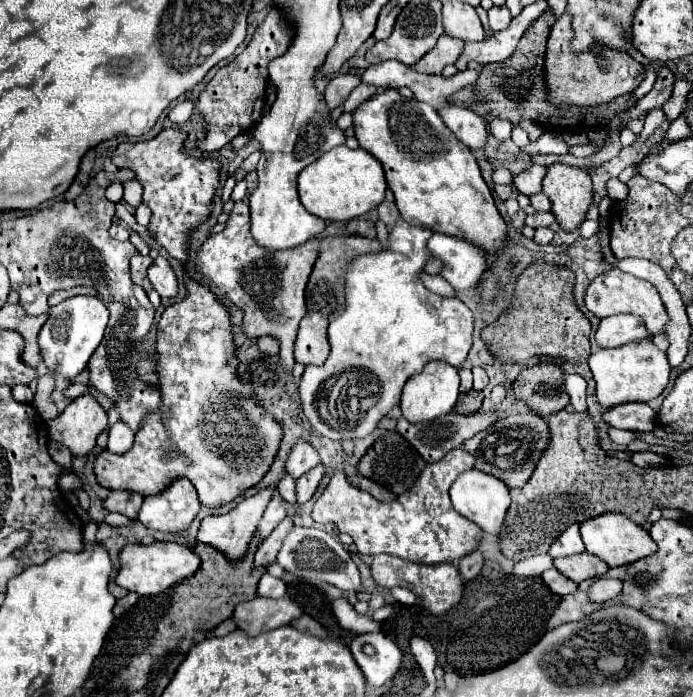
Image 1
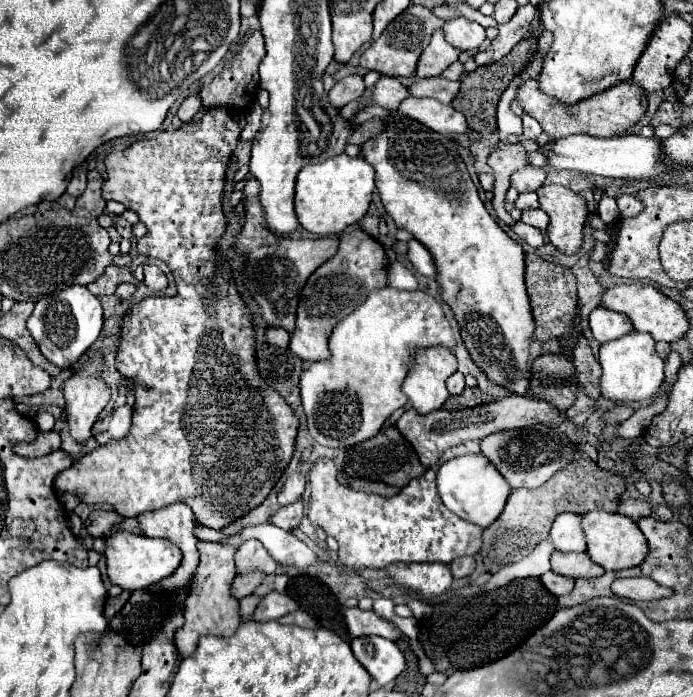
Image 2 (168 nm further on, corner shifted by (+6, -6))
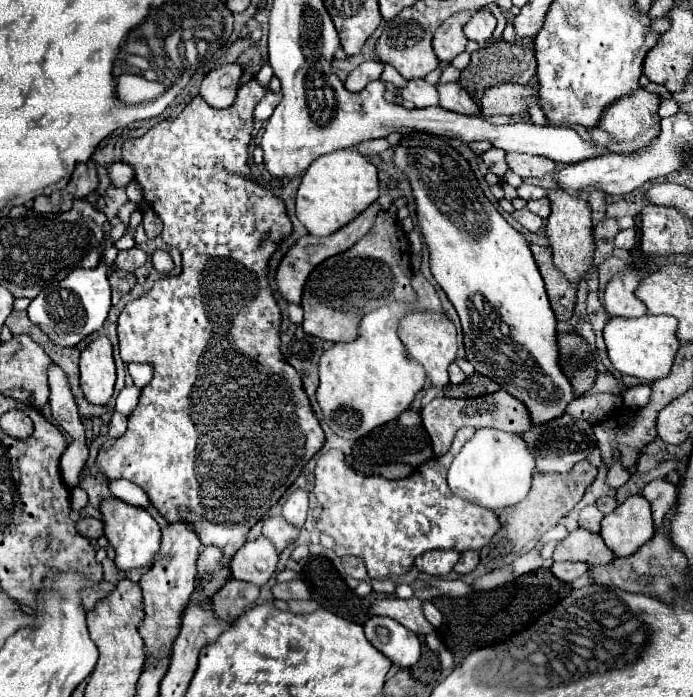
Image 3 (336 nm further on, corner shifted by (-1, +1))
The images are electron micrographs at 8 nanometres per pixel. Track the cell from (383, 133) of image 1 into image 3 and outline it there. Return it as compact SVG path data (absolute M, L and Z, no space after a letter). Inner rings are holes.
M431 133L403 135L399 145L393 147L393 167L411 183L417 205L417 223L431 255L431 273L457 309L469 363L477 373L491 377L507 393L523 401L533 423L547 423L561 417L575 395L571 395L571 385L557 363L557 319L549 307L545 285L527 239L501 217L493 203L489 203L467 159L453 149L447 139Z

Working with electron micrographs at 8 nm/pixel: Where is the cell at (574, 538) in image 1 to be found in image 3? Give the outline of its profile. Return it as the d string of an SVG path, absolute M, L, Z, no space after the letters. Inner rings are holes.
M587 505L579 511L579 517L577 517L577 523L581 529L587 529L591 533L599 533L599 523L603 519L603 513L595 507L595 505Z

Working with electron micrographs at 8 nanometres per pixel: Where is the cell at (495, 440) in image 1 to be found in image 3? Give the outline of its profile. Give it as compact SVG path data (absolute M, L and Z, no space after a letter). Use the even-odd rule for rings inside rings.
M561 415L543 425L533 425L527 433L521 435L521 439L527 443L527 449L531 449L535 455L537 473L567 473L575 463L587 459L597 447L591 429L593 427L587 421Z

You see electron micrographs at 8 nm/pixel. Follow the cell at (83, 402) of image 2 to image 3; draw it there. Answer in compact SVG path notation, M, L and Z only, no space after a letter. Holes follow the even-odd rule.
M97 337L81 353L81 391L93 405L107 405L115 387L113 349L107 337Z

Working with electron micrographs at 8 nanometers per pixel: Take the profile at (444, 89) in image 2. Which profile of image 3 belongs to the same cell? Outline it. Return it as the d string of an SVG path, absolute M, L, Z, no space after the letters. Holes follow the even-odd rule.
M437 83L435 87L439 91L439 105L443 109L465 115L481 115L479 107L471 101L467 91L459 83Z

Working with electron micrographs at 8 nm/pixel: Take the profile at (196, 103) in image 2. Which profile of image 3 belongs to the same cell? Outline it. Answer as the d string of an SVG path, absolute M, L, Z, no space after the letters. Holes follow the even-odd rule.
M235 63L213 69L203 79L203 83L199 87L199 97L215 109L227 109L235 99L241 75L243 75L243 71Z

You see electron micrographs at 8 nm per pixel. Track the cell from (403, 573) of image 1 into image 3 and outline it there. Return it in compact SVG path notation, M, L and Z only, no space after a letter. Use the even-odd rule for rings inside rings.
M427 551L415 559L415 567L429 575L449 575L459 561L457 551Z

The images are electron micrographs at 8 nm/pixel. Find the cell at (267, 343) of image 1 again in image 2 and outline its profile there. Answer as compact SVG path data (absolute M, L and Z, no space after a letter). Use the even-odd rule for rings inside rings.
M268 328L266 332L268 336L268 342L278 346L278 348L288 348L288 342L290 342L290 334L284 330L284 328Z

